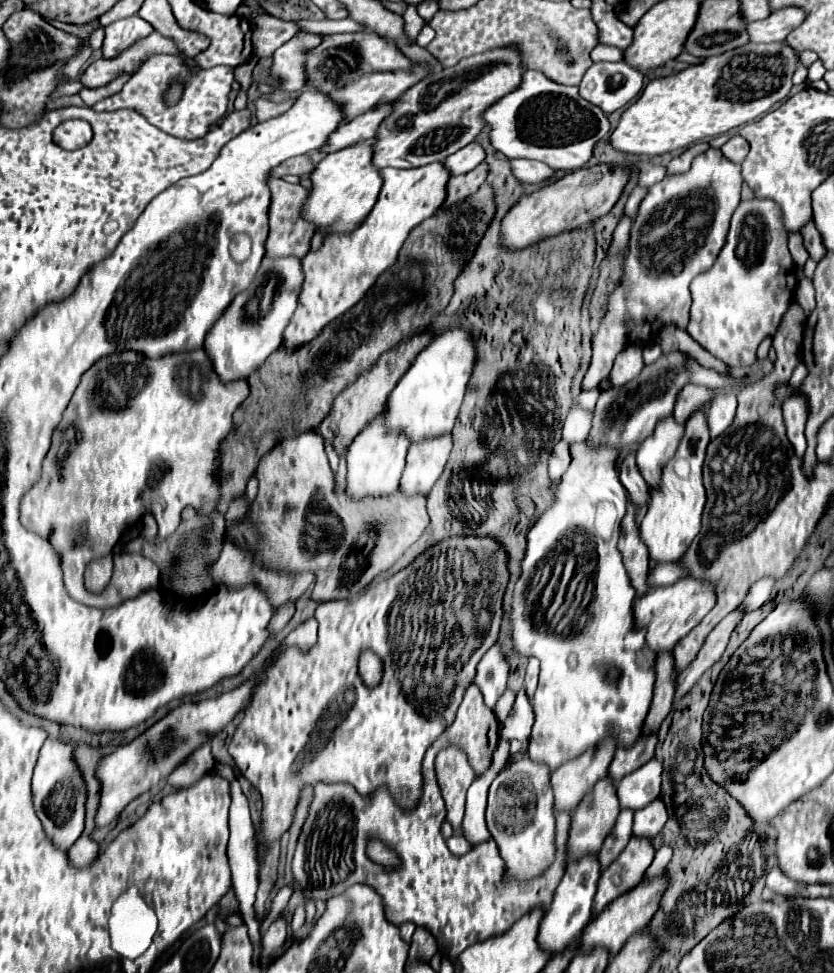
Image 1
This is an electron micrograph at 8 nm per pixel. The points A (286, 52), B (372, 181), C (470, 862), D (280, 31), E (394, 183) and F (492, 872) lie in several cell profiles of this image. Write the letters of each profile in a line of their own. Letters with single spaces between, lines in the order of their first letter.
A
B
C F
D
E

